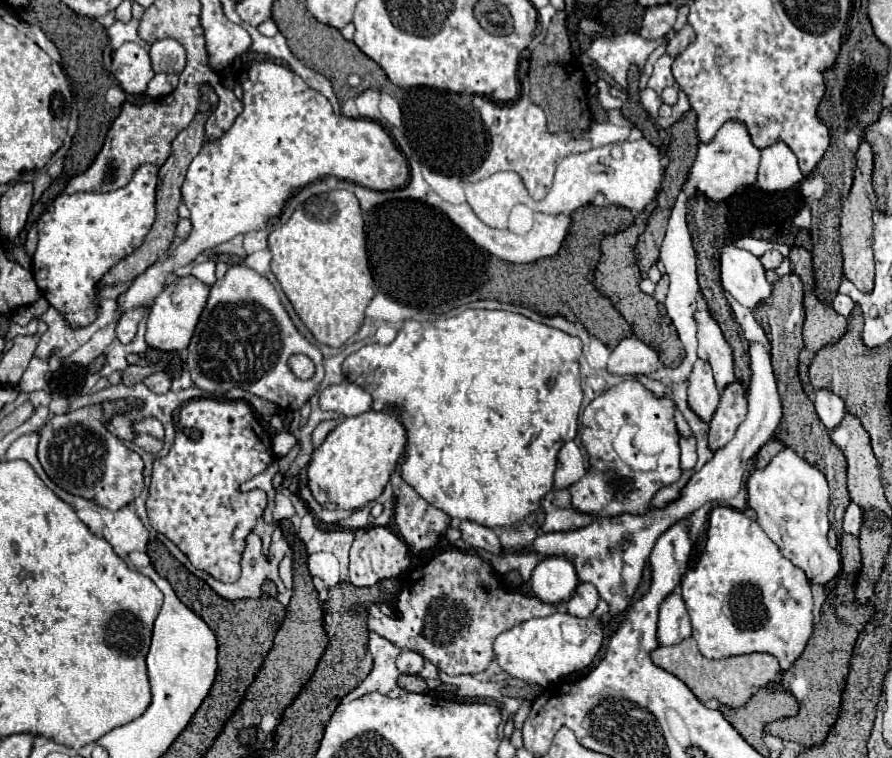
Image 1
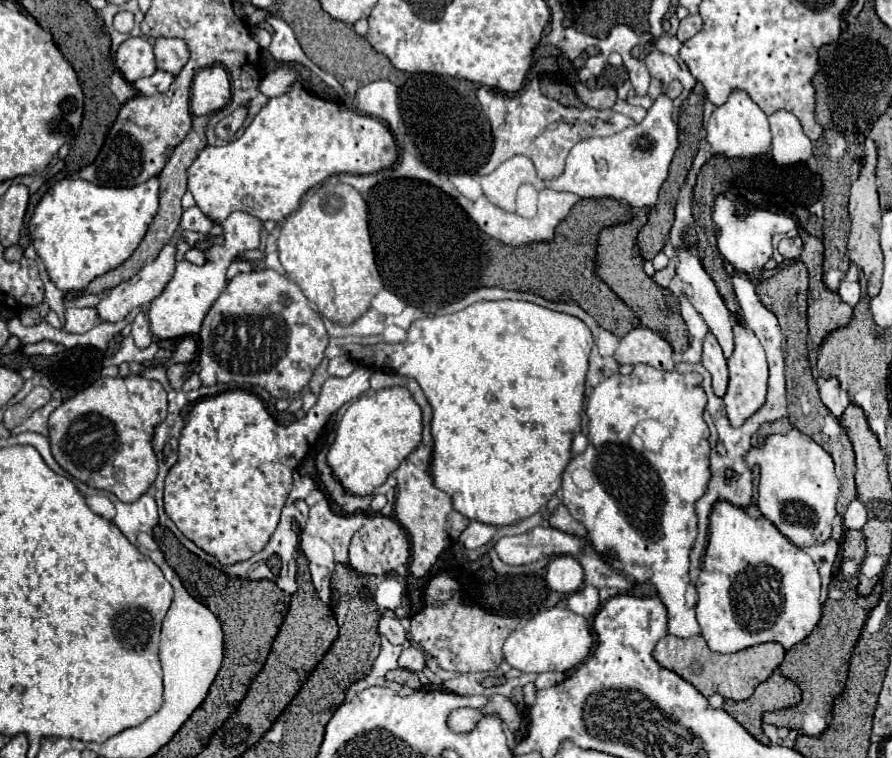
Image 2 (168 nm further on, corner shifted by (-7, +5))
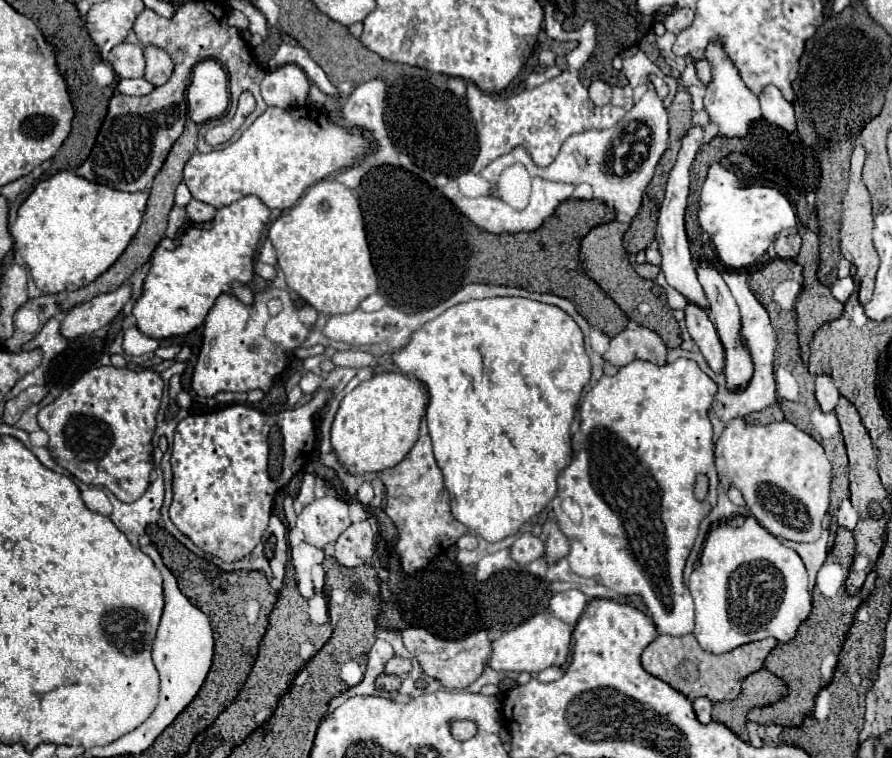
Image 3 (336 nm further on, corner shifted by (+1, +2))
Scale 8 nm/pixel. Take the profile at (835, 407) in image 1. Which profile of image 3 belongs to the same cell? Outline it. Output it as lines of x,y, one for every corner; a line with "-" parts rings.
826,374
816,376
816,400
818,400
820,408
824,412
832,412
836,402
838,402
838,398
840,398
840,394
838,394
832,378
826,376

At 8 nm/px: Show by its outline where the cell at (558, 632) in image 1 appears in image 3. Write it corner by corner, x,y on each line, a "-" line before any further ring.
536,614
528,622
516,626
514,630
502,634
500,638
492,640
492,658
490,668
494,670
512,670
512,672
530,672
538,674
550,666
564,666
570,654
570,640
572,640
572,626
564,624
560,618
548,614

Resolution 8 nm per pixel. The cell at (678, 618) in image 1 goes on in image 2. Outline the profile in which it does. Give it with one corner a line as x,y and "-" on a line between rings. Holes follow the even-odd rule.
642,363
636,365
630,375
620,375
620,373
616,373
616,375
612,375
612,377
608,377
606,381
602,381
602,383
592,391
592,395
588,397
588,405
586,405
588,429
590,429
590,433
588,433
588,447
586,447
584,453
572,457
572,461
568,463
568,467
566,467
564,475
562,475
562,503
570,509
570,514
576,520
582,521
582,524
584,523
584,527
588,529
588,541
592,543
592,547
596,549
596,553
600,553
600,555
606,559
606,563
608,563
616,573
628,575
628,577
632,577
636,583
648,581
648,583
652,583
652,585
656,587
658,597
660,597
660,601
664,603
664,607
666,607
666,611
668,611
668,633
670,633
670,635
676,635
676,637
700,635
700,625
698,625
698,621
696,621
696,599
698,599
698,593
696,593
696,589
694,589
694,585
690,583
690,577
688,577
688,563
690,563
688,557
690,557
690,551
692,551
692,545
694,545
696,533
698,533
698,525
696,525
696,523
698,523
698,517
696,517
694,505
696,505
696,501
706,493
708,481
710,481
710,443
708,443
710,431
708,431
708,425
706,425
704,417
702,417
702,415
704,415
704,407
706,407
706,393
704,393
704,389
702,389
702,375
700,375
700,373
660,371
660,369
654,369
654,367
650,367
650,365
642,365
-
644,419
654,419
654,421
662,423
662,425
670,431
670,435
664,439
664,443
662,443
662,447
660,447
658,453
646,451
646,447
644,447
644,451
640,453
636,441
632,439
632,437
634,437
634,427
636,427
640,421
644,421
-
634,451
640,453
640,457
642,457
642,469
644,469
644,471
622,471
622,465
624,465
626,469
636,469
634,465
628,463
628,455
632,455
-
578,467
586,467
588,471
594,473
596,485
594,485
590,491
582,491
582,489
578,489
576,485
568,485
568,475
570,475
574,469
578,469

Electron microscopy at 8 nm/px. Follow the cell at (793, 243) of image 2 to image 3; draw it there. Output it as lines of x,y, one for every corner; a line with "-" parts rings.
792,228
792,230
786,230
784,234
780,234
774,242
774,250
778,254
778,258
782,260
794,260
800,252
800,236
798,232

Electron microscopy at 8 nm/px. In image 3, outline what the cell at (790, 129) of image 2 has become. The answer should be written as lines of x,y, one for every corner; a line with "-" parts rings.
766,86
764,92
760,94
760,108
762,108
762,118
788,132
790,142
798,142
798,132
796,132
796,118
794,118
794,108
788,104
780,90
774,86

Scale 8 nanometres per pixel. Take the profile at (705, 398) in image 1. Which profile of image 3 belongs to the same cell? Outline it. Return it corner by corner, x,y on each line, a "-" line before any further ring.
688,304
684,314
686,314
686,328
688,328
692,340
698,344
706,364
716,374
722,374
724,372
724,348
722,348
722,342
716,334
714,324
710,322
708,314
694,304

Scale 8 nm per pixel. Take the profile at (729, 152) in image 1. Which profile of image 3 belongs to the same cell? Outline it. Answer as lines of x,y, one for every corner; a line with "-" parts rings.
712,42
706,50
706,58
712,64
712,74
714,80
708,84
706,88
706,98
704,98
704,110
710,116
710,122
714,126
718,126
718,136
726,136
726,138
744,138
754,120
760,120
760,106
758,106
758,98
746,88
746,84
742,82
738,70
732,66
732,62
726,58
724,50
720,48
718,42

